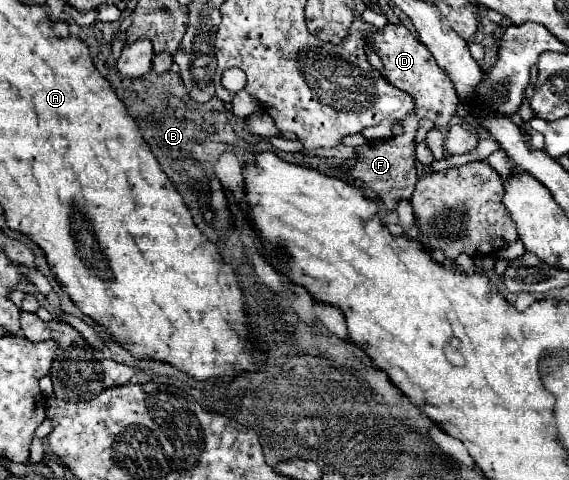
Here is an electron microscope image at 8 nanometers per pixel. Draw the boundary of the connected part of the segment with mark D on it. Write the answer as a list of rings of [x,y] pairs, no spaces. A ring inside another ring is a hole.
[[[387,23],[383,29],[377,29],[369,37],[369,43],[373,45],[373,49],[383,61],[385,79],[397,89],[403,89],[415,97],[415,115],[419,115],[421,119],[431,119],[435,127],[447,127],[447,123],[457,113],[455,109],[459,105],[459,97],[455,93],[455,85],[451,85],[447,73],[439,69],[434,57],[427,51],[427,47],[421,45],[402,24],[390,23]]]

